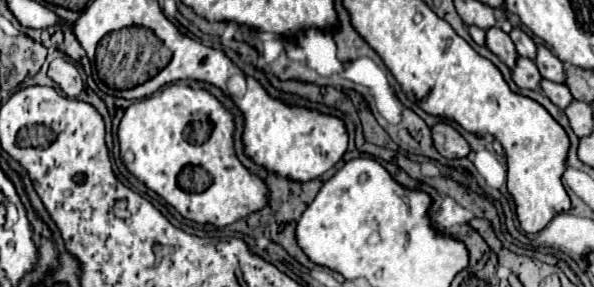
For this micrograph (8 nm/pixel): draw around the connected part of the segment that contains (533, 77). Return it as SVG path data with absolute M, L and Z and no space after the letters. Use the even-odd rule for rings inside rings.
M517 56L517 62L515 66L511 68L511 78L513 82L519 86L519 88L529 88L529 90L541 90L539 88L539 80L541 80L541 74L537 72L537 66L533 64L531 58L523 58L523 56Z

